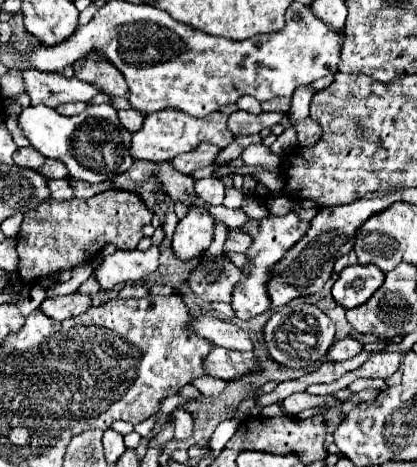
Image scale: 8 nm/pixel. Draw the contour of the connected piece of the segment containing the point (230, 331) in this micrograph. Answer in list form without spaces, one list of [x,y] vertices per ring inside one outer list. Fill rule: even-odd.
[[[198,315],[192,321],[192,331],[196,331],[200,337],[210,339],[214,345],[220,345],[224,349],[234,351],[252,351],[252,339],[246,331],[236,327],[230,321],[220,321],[210,315]]]

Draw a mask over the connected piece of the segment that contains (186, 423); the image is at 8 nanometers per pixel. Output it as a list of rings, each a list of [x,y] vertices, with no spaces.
[[[186,409],[172,411],[172,419],[174,419],[174,425],[176,425],[176,439],[186,439],[186,437],[192,435],[194,419],[192,419],[192,415],[188,415]]]

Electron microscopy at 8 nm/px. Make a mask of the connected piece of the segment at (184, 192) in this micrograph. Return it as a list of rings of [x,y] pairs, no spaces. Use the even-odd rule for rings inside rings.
[[[160,163],[160,173],[156,173],[156,179],[166,189],[166,193],[172,195],[174,203],[182,203],[186,207],[194,205],[196,191],[192,177],[178,173],[170,163]]]

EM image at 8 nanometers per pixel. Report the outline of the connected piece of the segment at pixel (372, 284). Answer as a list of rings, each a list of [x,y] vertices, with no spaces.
[[[348,265],[332,287],[334,301],[344,309],[364,305],[384,283],[384,273],[376,265]]]

